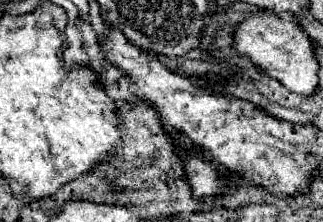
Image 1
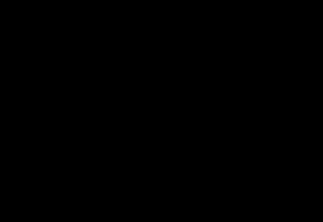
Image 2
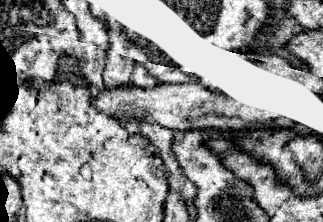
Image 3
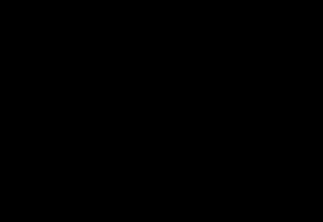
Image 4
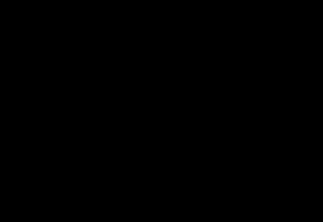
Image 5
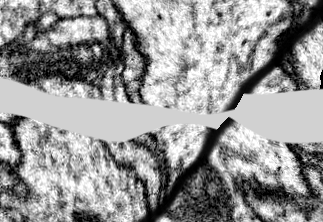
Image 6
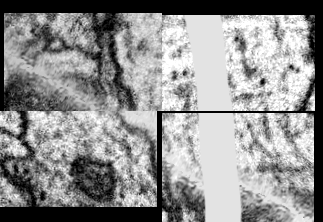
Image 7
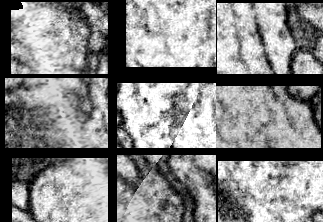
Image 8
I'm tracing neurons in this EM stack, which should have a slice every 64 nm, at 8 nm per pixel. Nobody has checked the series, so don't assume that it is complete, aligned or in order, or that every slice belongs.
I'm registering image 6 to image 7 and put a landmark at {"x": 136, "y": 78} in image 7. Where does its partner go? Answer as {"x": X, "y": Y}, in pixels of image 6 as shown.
{"x": 143, "y": 47}

